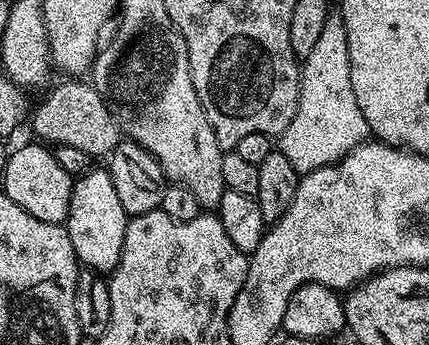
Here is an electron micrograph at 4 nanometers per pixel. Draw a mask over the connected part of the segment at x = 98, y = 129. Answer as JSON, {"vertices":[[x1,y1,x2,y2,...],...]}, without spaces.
{"vertices":[[64,79,61,85,54,85,51,86,52,94,36,110,31,110,30,123,32,121,32,133,36,136,33,138,52,147,79,147,93,159,111,153,120,144,122,134,120,126,116,124,116,117,97,89,84,79]]}

